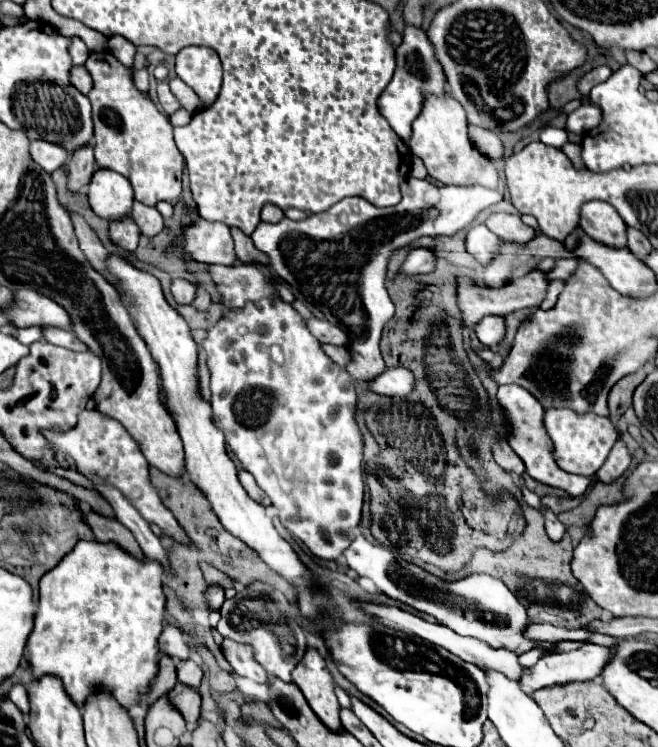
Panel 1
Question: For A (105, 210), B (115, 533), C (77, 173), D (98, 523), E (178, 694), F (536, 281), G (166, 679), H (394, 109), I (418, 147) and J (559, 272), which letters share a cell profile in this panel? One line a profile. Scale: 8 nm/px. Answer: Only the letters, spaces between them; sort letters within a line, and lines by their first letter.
A
B D
C
E
F
G
H
I
J

